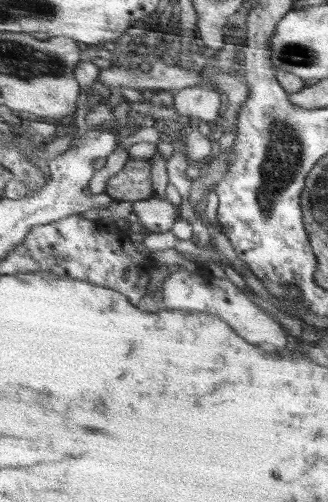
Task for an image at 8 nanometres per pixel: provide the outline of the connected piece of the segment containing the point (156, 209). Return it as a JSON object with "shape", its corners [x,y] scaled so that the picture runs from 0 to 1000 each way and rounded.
{"shape":[[[466,390],[460,396],[427,398],[412,404],[418,430],[433,438],[454,464],[500,464],[515,460],[534,438],[546,434],[549,414],[521,400],[491,398]]]}

